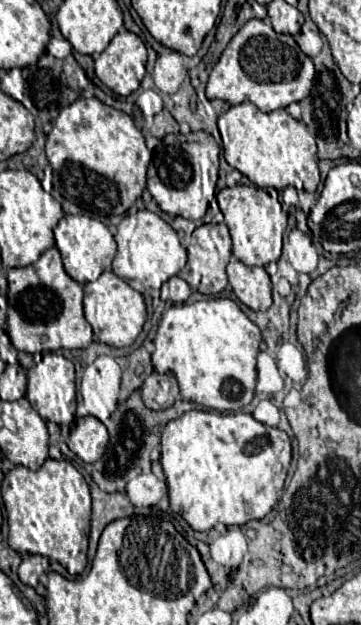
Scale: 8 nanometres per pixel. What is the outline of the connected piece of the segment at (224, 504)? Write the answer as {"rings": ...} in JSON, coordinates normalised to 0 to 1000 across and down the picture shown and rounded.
{"rings":[[[529,656],[510,661],[504,667],[471,674],[454,690],[449,690],[449,750],[460,760],[460,776],[465,776],[465,795],[471,795],[471,814],[476,821],[493,821],[537,850],[576,850],[587,846],[598,837],[620,837],[620,840],[676,840],[681,834],[704,834],[704,830],[726,830],[737,827],[759,805],[770,802],[781,779],[787,779],[787,766],[803,747],[803,734],[809,734],[809,715],[803,715],[803,699],[781,690],[781,686],[759,686],[759,683],[737,683],[720,674],[709,674],[693,661],[609,661],[593,656]]]}

